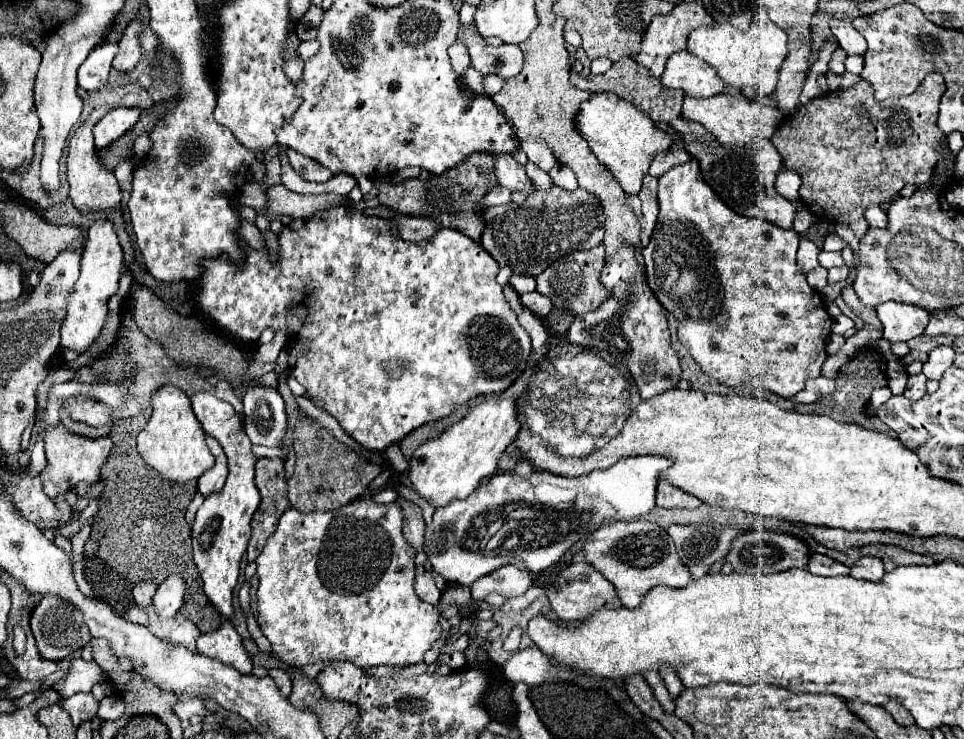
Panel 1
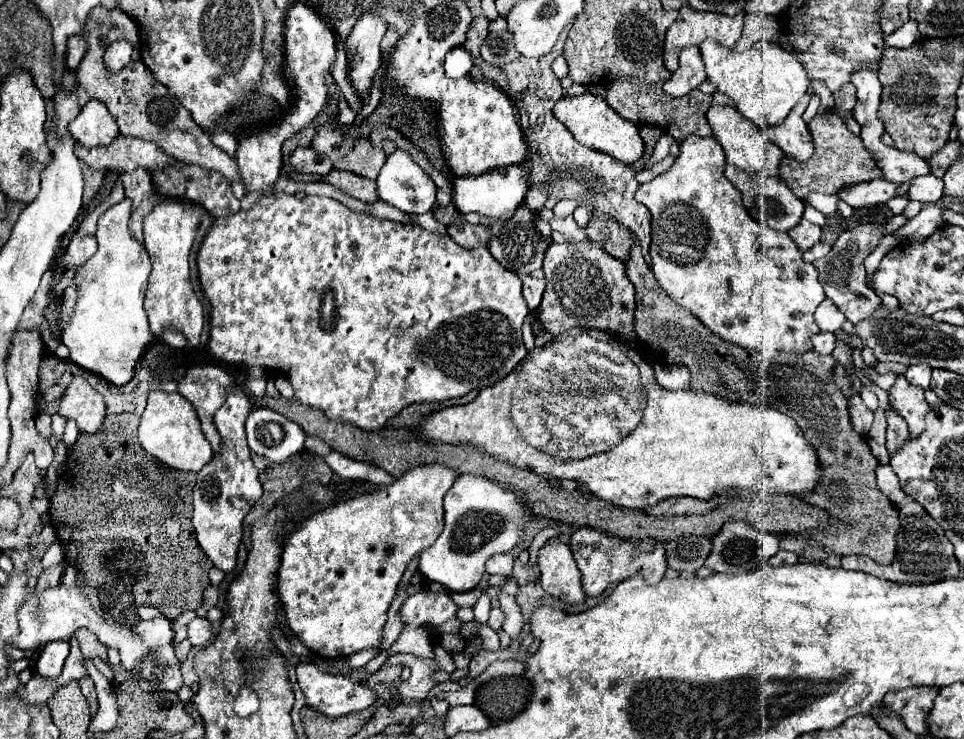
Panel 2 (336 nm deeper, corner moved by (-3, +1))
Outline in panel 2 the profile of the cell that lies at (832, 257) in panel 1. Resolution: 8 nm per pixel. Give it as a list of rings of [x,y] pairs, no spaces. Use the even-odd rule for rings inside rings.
[[[818,243],[818,245],[814,245],[808,253],[804,253],[804,261],[808,261],[808,263],[814,263],[814,261],[818,261],[818,259],[822,259],[822,257],[826,257],[828,253],[830,253],[830,245],[826,245],[826,243]]]

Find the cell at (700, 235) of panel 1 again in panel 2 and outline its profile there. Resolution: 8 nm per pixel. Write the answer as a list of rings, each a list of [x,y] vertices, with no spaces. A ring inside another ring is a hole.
[[[692,135],[682,141],[680,155],[666,173],[638,187],[636,201],[644,203],[652,213],[650,269],[660,287],[680,307],[696,315],[700,323],[722,341],[758,353],[772,349],[786,353],[808,353],[812,351],[810,337],[820,333],[814,321],[814,311],[826,299],[818,281],[818,271],[812,263],[802,259],[802,251],[788,237],[788,233],[760,225],[746,213],[740,191],[724,177],[724,165],[724,151],[714,137],[706,139]],[[680,241],[688,249],[658,249],[662,243],[680,245]]]

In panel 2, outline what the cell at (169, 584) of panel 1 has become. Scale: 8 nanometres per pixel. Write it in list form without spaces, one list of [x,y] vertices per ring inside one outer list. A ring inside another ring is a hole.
[[[164,615],[154,617],[150,621],[140,621],[136,629],[140,629],[140,635],[144,637],[144,643],[152,645],[152,647],[154,645],[168,645],[174,639],[174,631],[170,627],[170,621]]]

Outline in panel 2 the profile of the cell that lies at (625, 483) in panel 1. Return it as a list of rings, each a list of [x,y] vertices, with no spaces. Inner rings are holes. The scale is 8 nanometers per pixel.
[[[460,475],[454,481],[444,497],[444,509],[444,531],[432,547],[420,553],[420,571],[430,581],[456,593],[476,589],[486,573],[486,561],[494,553],[512,553],[524,537],[526,521],[534,515],[516,491],[476,475]]]

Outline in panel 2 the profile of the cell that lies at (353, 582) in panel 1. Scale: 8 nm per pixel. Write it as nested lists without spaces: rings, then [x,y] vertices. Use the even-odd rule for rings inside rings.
[[[440,463],[418,465],[400,475],[386,489],[356,495],[304,519],[284,543],[278,569],[278,595],[294,635],[314,653],[340,659],[362,649],[380,649],[386,613],[410,559],[428,549],[444,527],[444,495],[456,481],[456,469]]]

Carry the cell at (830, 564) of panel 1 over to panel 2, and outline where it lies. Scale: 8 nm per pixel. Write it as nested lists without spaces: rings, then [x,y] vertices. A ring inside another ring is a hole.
[[[780,551],[774,559],[770,559],[768,563],[770,565],[792,565],[798,561],[798,555],[796,553],[790,553],[790,551]]]

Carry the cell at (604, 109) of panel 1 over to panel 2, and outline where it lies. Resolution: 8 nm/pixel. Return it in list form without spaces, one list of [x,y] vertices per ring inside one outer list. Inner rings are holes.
[[[582,93],[578,97],[562,97],[556,105],[554,105],[554,115],[560,123],[564,123],[570,133],[574,135],[574,139],[590,149],[596,149],[596,151],[602,151],[622,163],[636,163],[638,159],[642,159],[644,155],[644,143],[642,143],[642,137],[638,133],[638,127],[632,123],[632,121],[626,121],[622,119],[616,111],[612,111],[608,107],[608,103],[594,95],[594,93]]]

